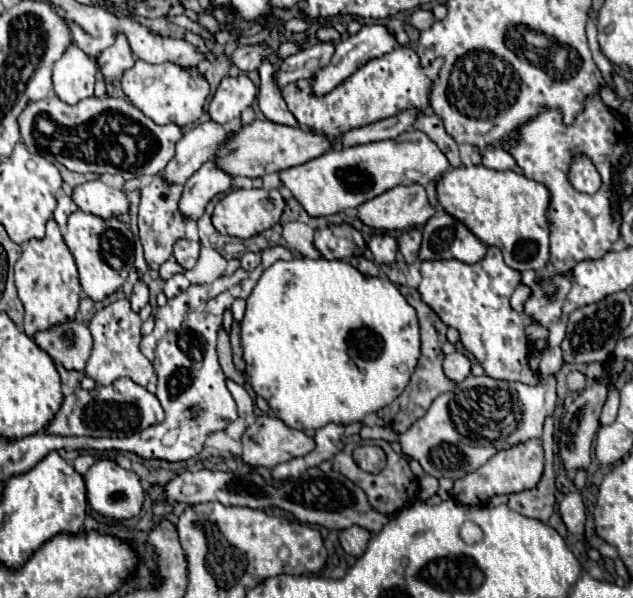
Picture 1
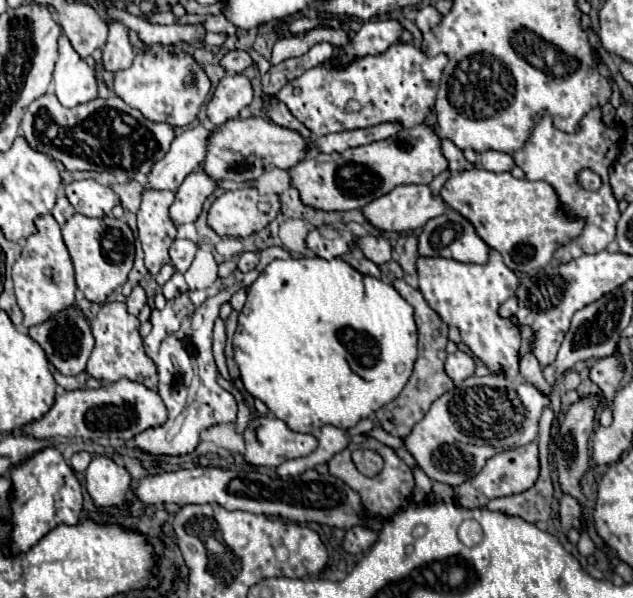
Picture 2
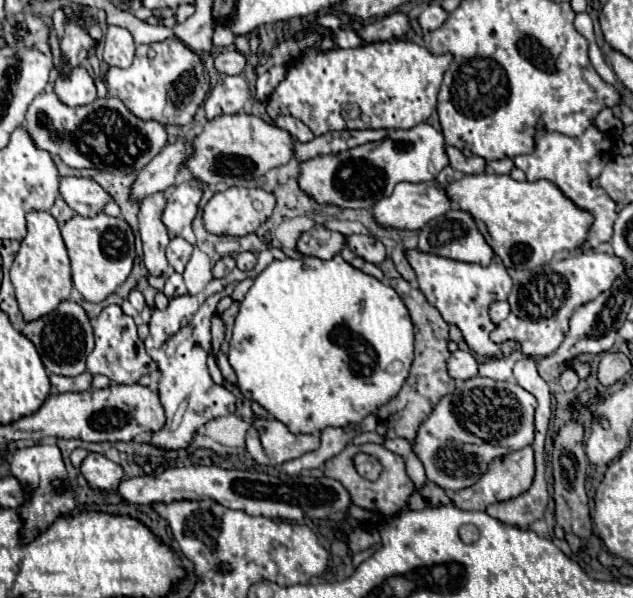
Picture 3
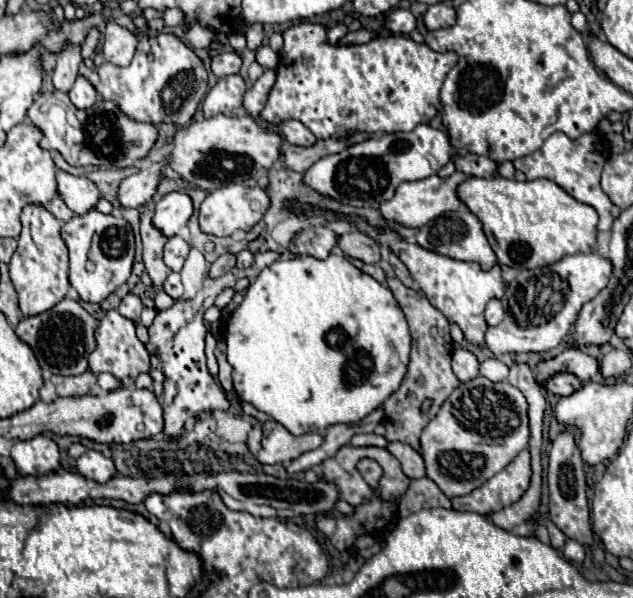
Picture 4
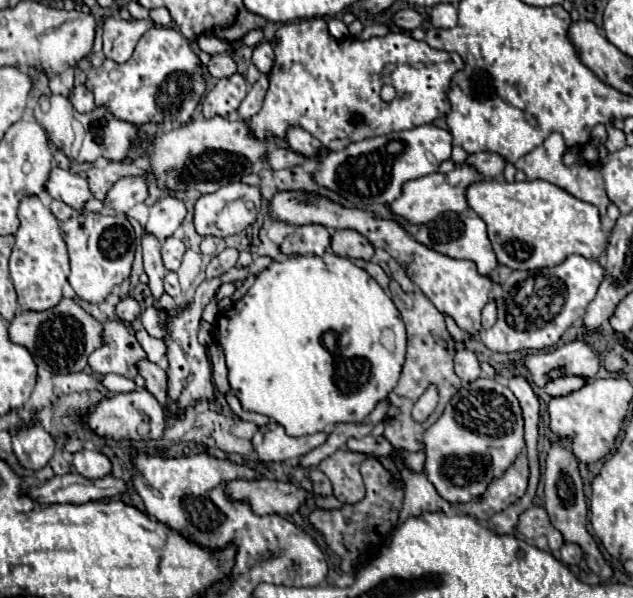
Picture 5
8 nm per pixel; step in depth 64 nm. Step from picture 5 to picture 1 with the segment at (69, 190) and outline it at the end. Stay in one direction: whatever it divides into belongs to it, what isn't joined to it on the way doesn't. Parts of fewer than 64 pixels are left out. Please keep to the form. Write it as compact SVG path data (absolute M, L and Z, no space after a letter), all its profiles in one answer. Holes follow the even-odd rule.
M100 180L80 184L74 190L72 200L78 204L80 210L96 214L104 220L106 218L118 218L118 216L130 212L130 200L128 200L126 192L120 188L106 186Z

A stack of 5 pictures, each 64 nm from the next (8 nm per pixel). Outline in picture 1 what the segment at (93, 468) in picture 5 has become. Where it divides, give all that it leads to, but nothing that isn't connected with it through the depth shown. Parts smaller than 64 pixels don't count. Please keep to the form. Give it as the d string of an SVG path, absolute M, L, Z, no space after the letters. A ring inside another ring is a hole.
M98 460L86 472L84 480L88 490L88 502L100 516L106 516L112 520L130 520L134 516L140 516L142 506L148 498L148 492L142 486L142 480L132 470L124 470L112 460Z

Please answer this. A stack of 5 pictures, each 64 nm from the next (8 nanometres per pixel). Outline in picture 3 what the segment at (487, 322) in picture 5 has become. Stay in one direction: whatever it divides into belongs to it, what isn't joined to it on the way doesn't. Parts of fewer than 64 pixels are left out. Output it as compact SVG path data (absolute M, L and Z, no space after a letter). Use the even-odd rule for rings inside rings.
M494 302L490 306L490 318L494 322L502 322L508 316L508 312L510 312L510 304L508 302Z

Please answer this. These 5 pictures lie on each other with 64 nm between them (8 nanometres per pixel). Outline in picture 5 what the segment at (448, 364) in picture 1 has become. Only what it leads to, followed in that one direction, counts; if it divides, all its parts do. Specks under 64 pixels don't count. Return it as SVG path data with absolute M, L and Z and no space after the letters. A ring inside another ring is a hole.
M466 348L456 352L456 356L454 356L454 372L456 372L456 376L460 380L474 382L480 376L480 364L478 364L476 354L466 350Z

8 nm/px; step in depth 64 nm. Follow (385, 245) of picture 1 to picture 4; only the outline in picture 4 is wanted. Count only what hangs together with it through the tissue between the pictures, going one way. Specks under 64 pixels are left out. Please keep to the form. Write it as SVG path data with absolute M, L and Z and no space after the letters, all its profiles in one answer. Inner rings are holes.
M352 232L352 234L342 234L338 240L338 248L350 256L350 258L358 258L366 264L376 264L380 262L380 244L376 240L372 240L368 234L364 232Z

